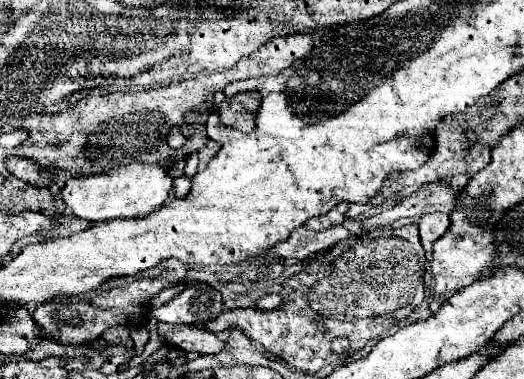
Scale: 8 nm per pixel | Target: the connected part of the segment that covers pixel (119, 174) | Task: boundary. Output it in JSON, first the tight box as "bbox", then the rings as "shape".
{"bbox":[62,163,172,223],"shape":[[[132,163],[124,167],[110,167],[96,175],[80,175],[70,179],[62,189],[62,199],[76,217],[98,223],[124,217],[146,217],[164,205],[170,191],[172,177],[168,177],[166,167],[160,167],[158,163]]]}

